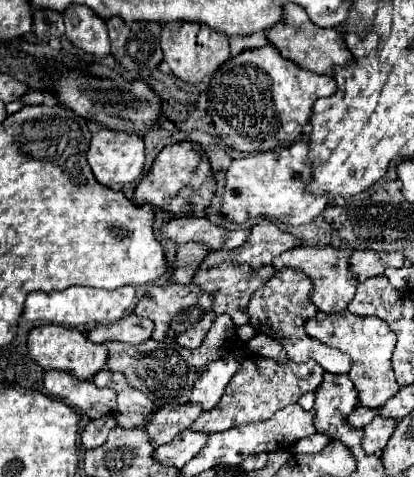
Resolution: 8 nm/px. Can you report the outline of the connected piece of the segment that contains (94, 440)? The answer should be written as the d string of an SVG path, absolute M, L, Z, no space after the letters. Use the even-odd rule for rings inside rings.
M104 415L96 421L90 421L82 433L82 445L86 449L96 449L96 447L102 447L102 443L106 441L108 433L116 427L114 423L114 417L112 415Z

